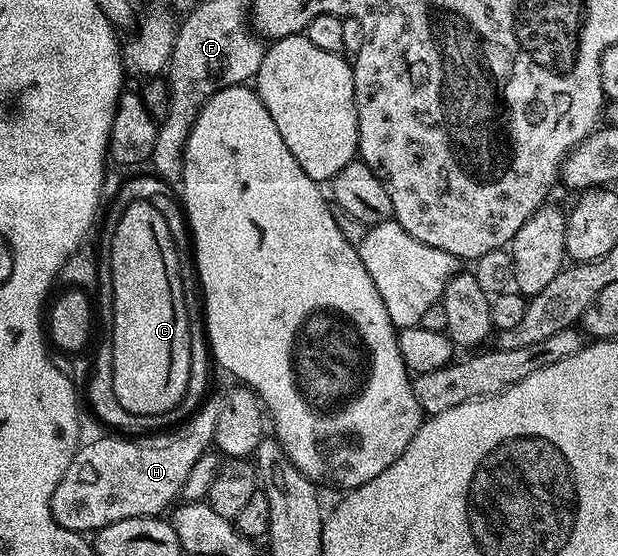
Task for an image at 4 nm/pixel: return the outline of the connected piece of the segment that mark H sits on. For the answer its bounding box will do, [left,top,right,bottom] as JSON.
[50,396,221,532]

